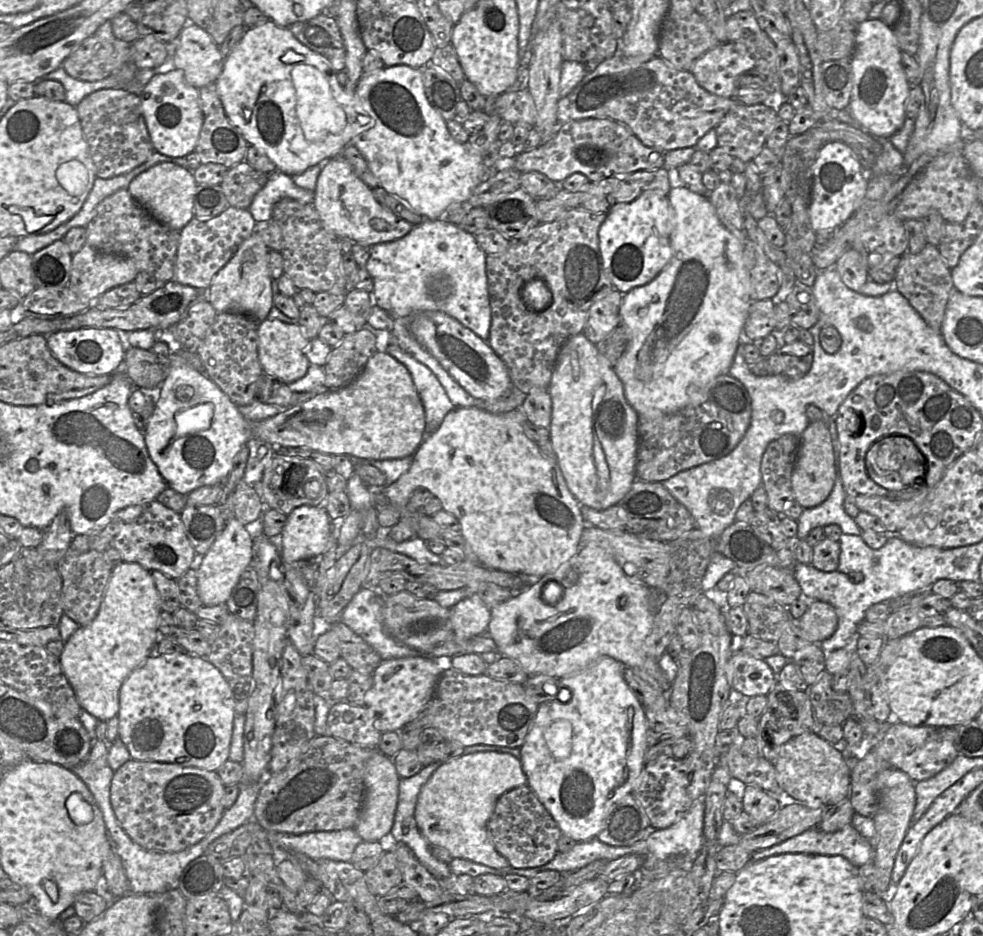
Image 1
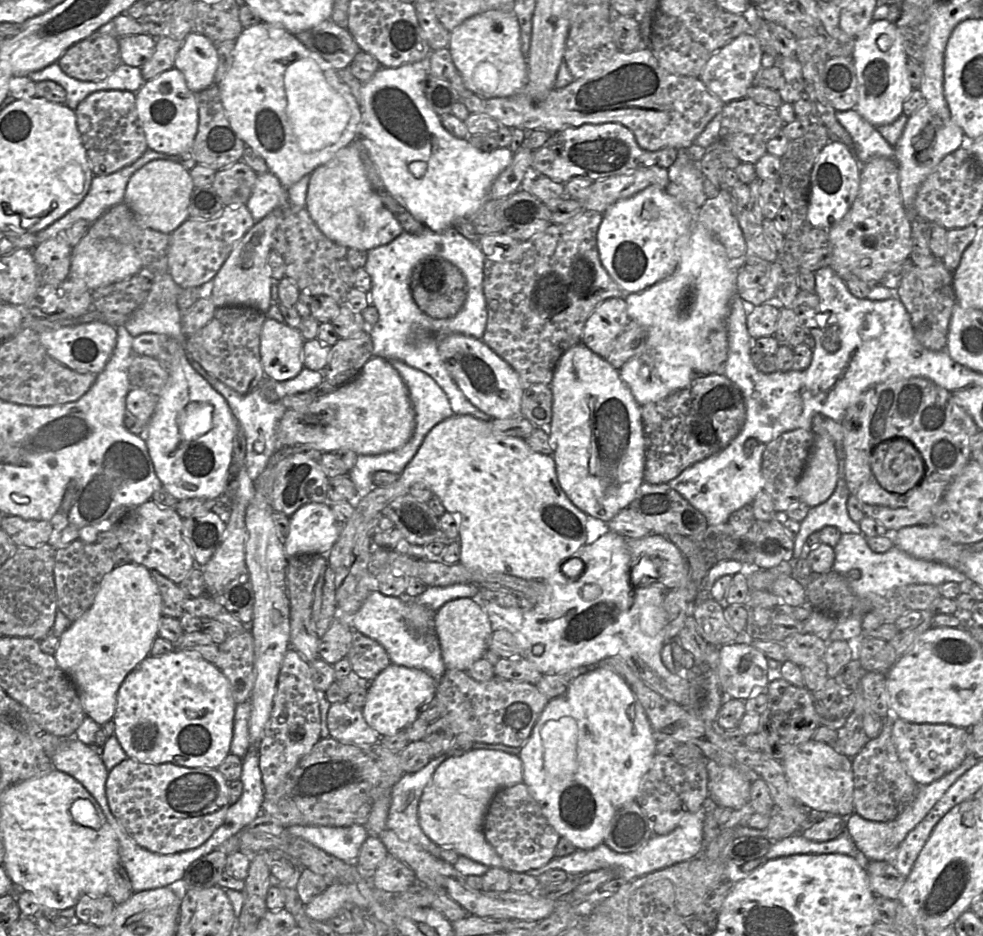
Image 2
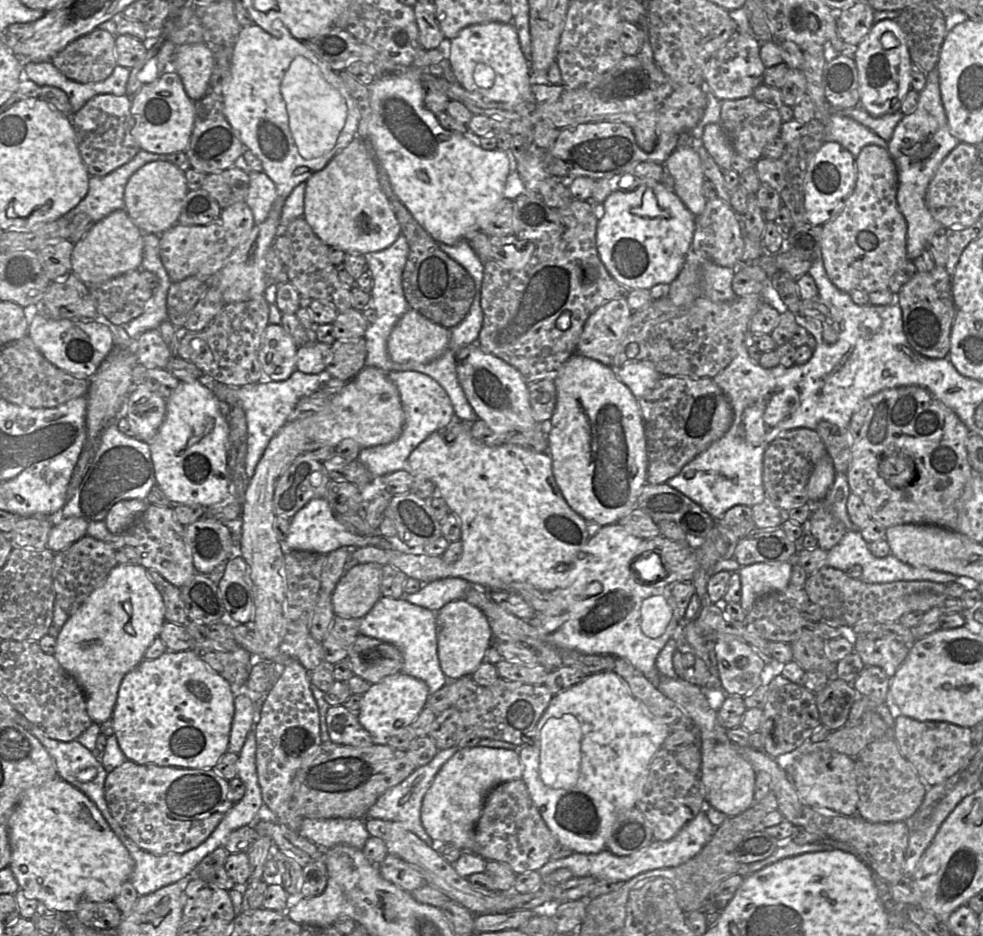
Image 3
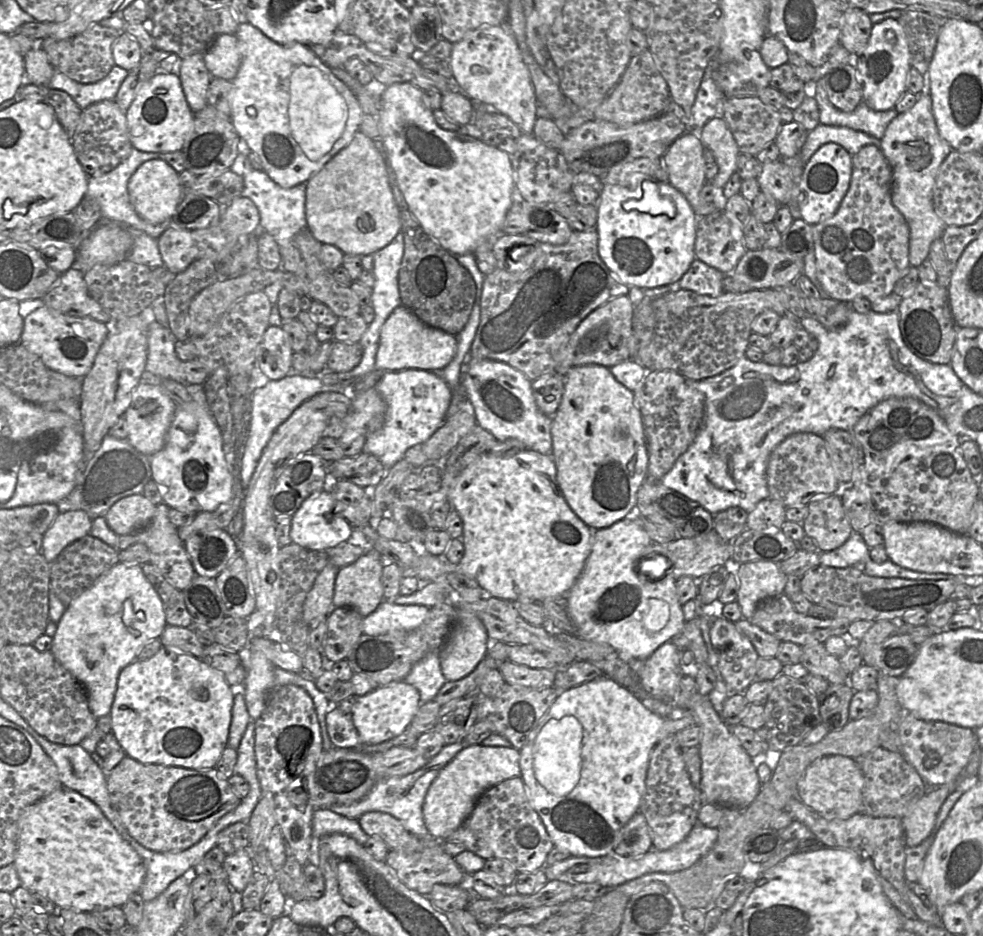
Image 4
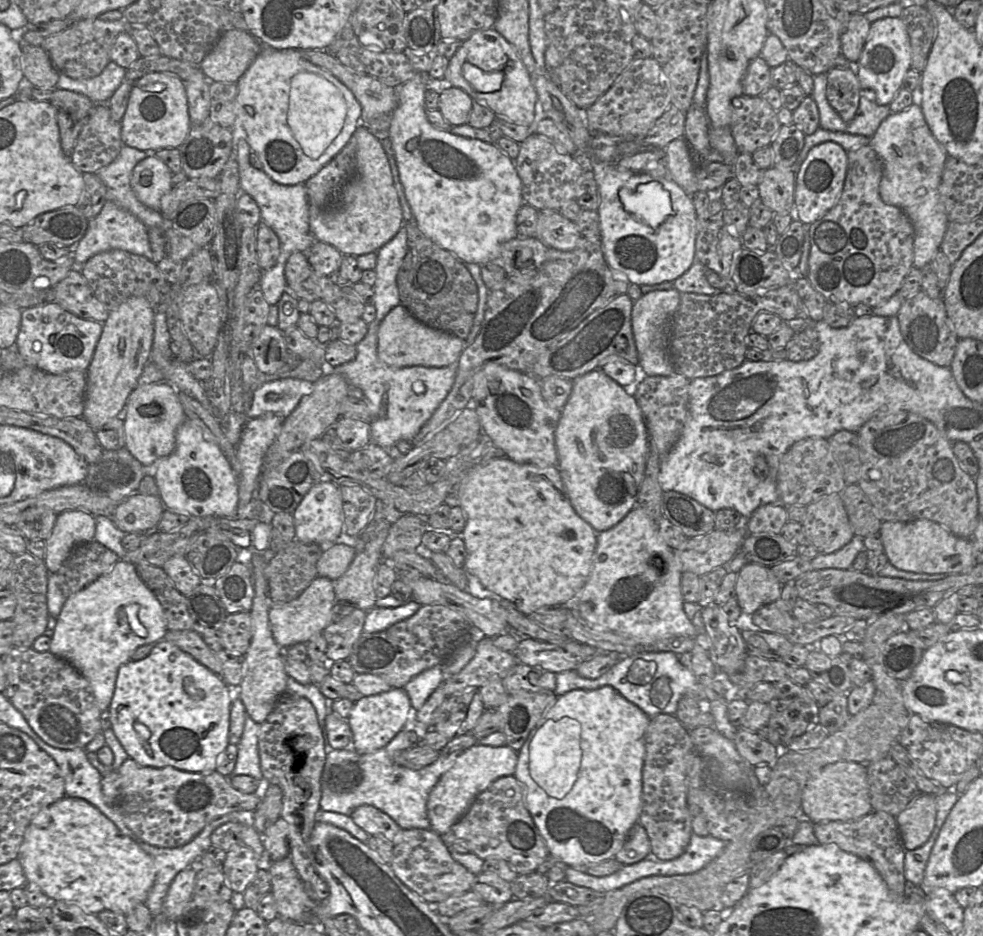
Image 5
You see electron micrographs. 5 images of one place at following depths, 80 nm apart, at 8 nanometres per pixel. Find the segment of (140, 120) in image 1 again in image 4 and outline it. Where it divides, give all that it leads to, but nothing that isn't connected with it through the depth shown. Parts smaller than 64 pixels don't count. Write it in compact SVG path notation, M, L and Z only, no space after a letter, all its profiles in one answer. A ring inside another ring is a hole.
M104 100L84 109L71 137L78 161L88 176L100 176L115 169L133 150L126 113L115 100Z

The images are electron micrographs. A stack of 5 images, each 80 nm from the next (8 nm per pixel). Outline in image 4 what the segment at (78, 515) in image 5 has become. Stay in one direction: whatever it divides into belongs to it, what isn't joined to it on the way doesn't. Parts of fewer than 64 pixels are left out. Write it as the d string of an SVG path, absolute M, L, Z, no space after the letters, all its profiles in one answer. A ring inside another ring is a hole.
M62 510L43 534L46 561L52 563L68 545L90 534L92 520L84 510Z

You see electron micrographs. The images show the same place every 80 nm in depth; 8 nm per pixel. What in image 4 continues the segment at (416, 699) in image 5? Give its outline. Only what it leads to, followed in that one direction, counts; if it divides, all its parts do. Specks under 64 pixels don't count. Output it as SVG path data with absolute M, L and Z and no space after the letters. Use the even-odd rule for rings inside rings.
M440 650L431 651L419 660L404 681L418 690L421 704L433 700L447 681L440 665Z

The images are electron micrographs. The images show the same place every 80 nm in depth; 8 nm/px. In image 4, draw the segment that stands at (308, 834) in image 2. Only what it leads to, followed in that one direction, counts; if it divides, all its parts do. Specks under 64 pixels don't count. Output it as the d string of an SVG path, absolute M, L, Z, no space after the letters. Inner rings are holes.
M318 809L314 812L312 830L316 839L331 834L344 834L363 846L370 837L363 831L358 820L347 818L329 809Z

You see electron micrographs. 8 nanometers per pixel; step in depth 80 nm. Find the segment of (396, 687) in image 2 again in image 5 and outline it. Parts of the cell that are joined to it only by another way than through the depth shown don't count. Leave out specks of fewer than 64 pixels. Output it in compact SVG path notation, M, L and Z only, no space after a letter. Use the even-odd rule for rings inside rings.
M391 688L377 695L363 696L355 702L347 721L353 734L352 748L360 755L386 746L404 727L412 706L403 688Z

